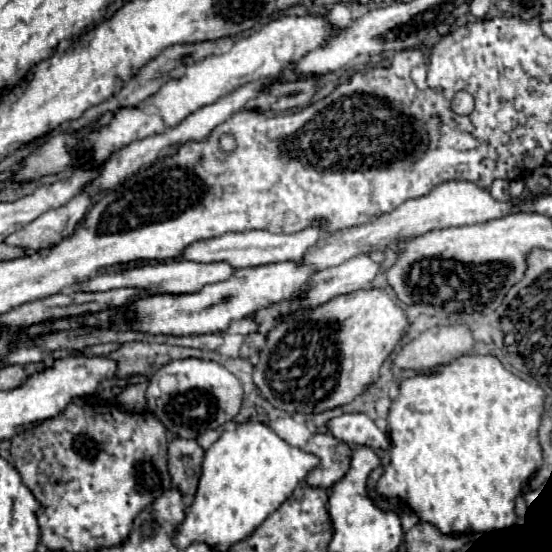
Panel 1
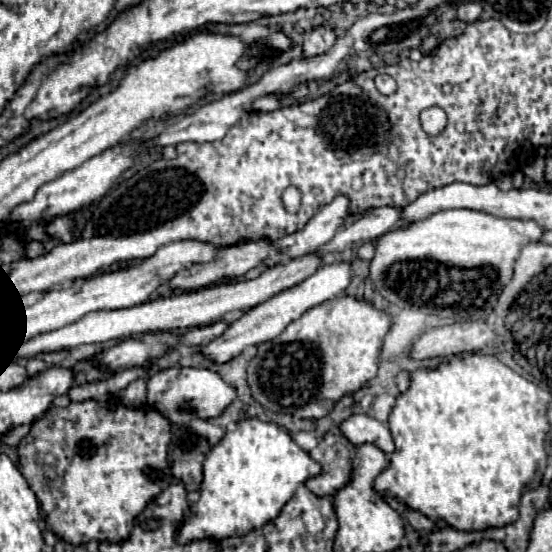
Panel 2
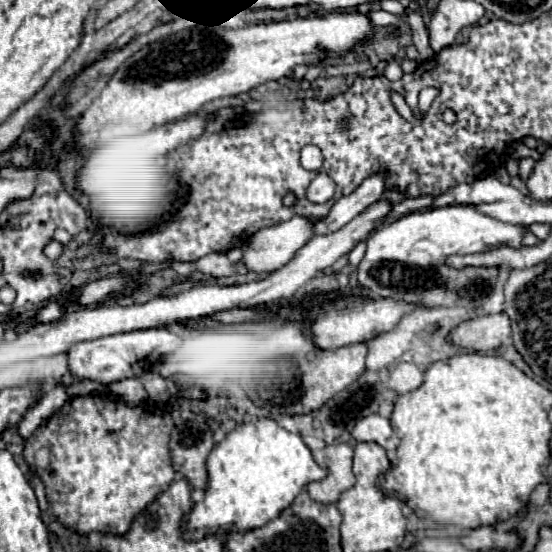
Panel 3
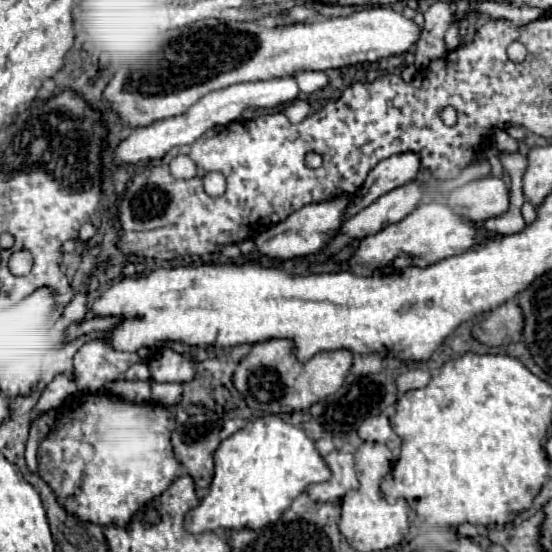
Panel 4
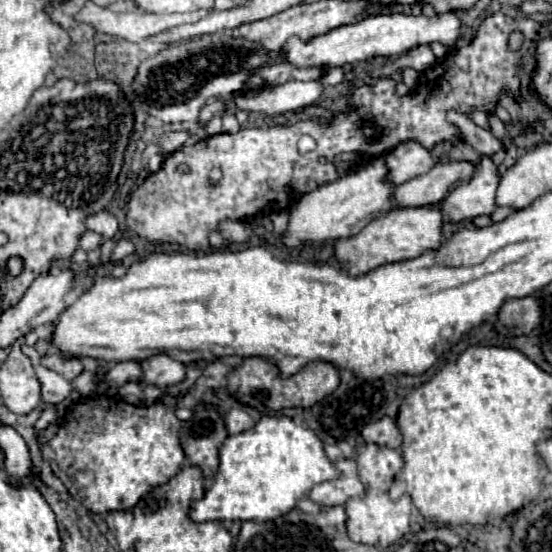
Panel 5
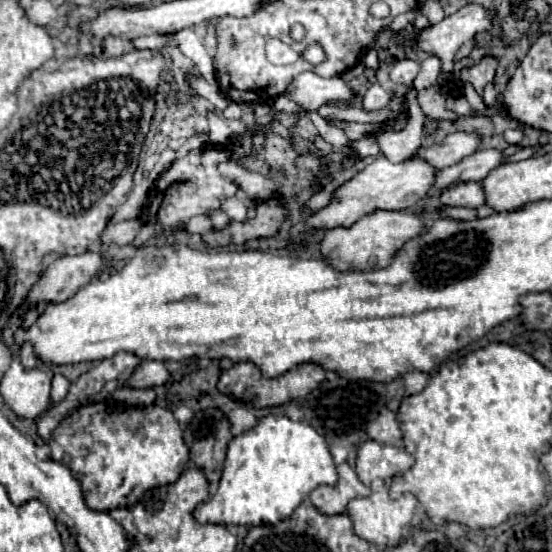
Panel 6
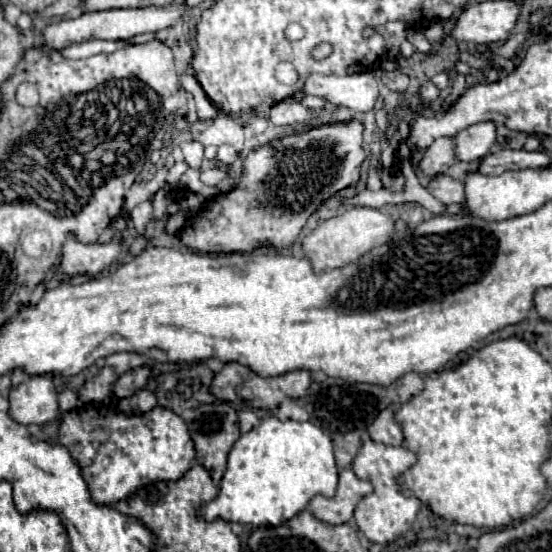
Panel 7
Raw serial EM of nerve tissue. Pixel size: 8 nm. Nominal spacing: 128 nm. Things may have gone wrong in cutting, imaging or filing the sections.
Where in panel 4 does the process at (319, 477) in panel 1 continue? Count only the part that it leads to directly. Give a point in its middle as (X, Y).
(343, 481)

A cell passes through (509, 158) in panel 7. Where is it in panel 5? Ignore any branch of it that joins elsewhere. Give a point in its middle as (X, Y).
(427, 190)

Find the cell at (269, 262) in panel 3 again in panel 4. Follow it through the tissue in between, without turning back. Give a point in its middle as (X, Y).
(305, 232)

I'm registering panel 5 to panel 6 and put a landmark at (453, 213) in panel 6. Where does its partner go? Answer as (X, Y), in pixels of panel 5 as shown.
(454, 216)

